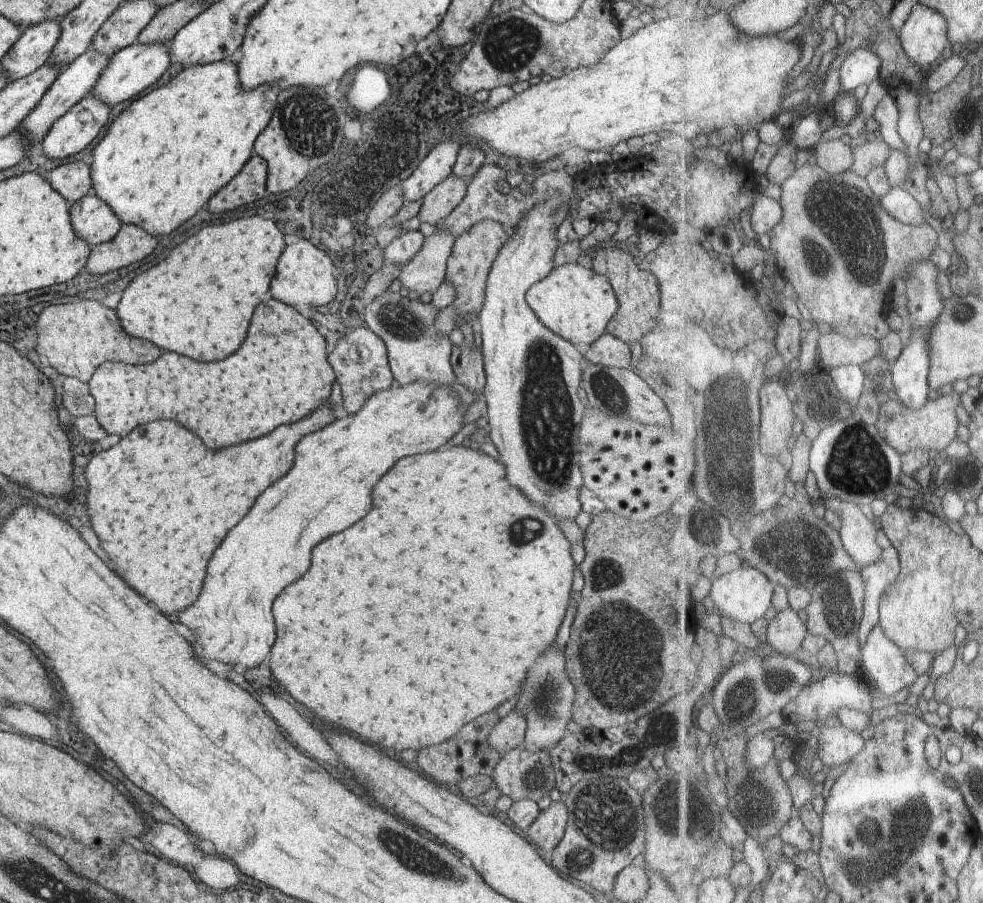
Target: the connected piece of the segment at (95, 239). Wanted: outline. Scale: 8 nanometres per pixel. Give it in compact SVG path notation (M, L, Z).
M93 192L70 204L68 213L75 236L88 247L111 240L122 225L112 210Z

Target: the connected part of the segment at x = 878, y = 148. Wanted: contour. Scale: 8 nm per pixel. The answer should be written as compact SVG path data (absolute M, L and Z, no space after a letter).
M883 138L854 145L856 163L851 171L860 174L862 177L867 177L874 168L885 166L893 151L892 146L889 146L889 143Z

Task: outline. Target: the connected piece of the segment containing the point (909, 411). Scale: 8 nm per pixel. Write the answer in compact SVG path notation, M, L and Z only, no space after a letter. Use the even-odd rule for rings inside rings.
M952 391L947 395L940 395L917 410L905 404L903 400L892 397L891 400L883 403L885 406L883 404L880 406L880 410L883 408L883 416L881 416L879 428L881 428L883 436L903 454L918 448L932 452L943 450L959 436L961 394L961 392Z

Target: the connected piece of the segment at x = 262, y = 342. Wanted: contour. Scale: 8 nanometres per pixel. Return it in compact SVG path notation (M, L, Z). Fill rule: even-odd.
M263 300L255 312L253 312L253 318L249 322L249 330L247 330L247 338L243 340L243 344L239 346L239 350L231 356L227 356L225 360L221 362L195 362L191 358L185 358L185 356L179 356L179 354L173 354L173 352L163 352L157 360L150 362L146 365L132 365L131 363L105 361L102 362L91 375L88 380L88 391L94 401L94 417L97 419L99 426L103 427L103 430L107 434L115 434L115 436L125 436L129 434L131 428L135 426L141 426L145 422L151 422L151 420L175 420L179 422L181 426L189 428L191 432L195 432L203 444L211 450L217 450L217 448L223 448L223 446L233 446L233 444L239 444L239 442L247 442L247 440L253 440L257 436L263 436L263 434L269 434L275 426L279 424L287 424L287 422L293 422L293 420L299 420L303 414L309 414L315 406L327 401L330 394L332 384L336 380L334 370L331 368L330 362L327 360L326 342L324 336L316 329L315 323L312 323L312 319L305 319L301 313L299 313L291 305L279 302L278 300Z

